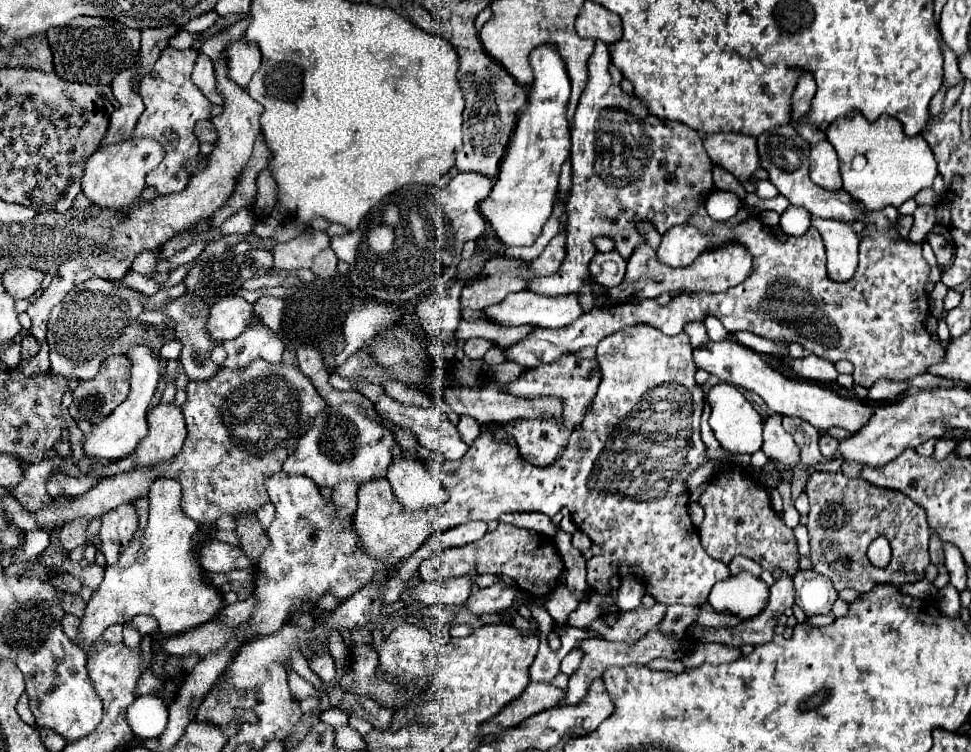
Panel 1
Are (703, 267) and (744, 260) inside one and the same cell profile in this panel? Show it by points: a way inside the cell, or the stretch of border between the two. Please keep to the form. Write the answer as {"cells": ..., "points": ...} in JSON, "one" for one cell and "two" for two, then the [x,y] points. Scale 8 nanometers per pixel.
{"cells":"one","points":[[725,271]]}

